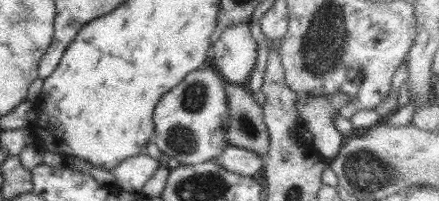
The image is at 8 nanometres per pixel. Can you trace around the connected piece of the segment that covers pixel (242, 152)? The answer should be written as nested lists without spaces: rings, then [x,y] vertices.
[[[228,145],[224,153],[213,161],[225,170],[246,177],[255,176],[264,168],[264,158],[260,154],[235,145]]]

